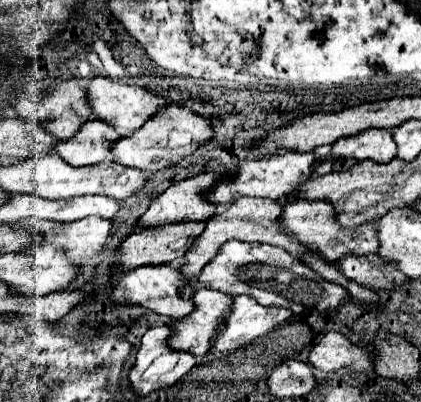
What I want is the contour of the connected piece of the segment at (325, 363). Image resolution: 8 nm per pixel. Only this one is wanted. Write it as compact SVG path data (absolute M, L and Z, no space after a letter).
M327 331L319 337L317 343L311 345L309 363L321 371L337 371L337 369L353 369L353 371L369 371L373 369L373 357L365 351L357 349L343 333Z

